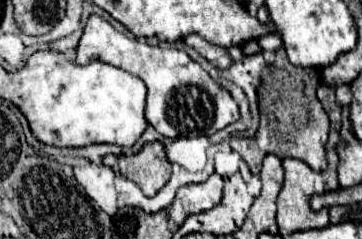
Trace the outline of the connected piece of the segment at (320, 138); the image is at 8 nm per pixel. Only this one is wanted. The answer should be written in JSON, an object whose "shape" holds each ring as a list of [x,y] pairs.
{"shape":[[[285,49],[275,51],[275,61],[263,71],[259,85],[259,111],[261,127],[253,139],[231,139],[231,147],[247,161],[253,175],[259,175],[263,157],[273,153],[279,159],[299,159],[305,161],[313,171],[325,171],[327,157],[325,145],[329,137],[329,117],[317,99],[317,87],[321,85],[321,75],[317,69],[303,69],[289,63]]]}

